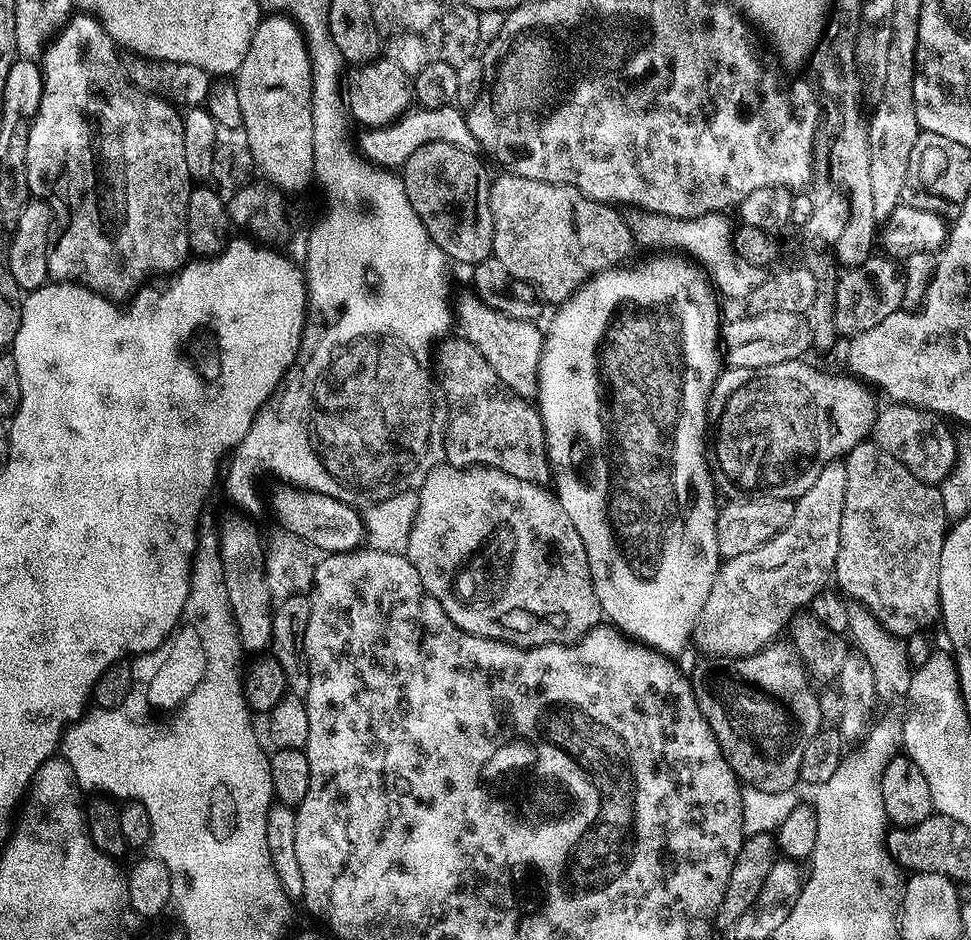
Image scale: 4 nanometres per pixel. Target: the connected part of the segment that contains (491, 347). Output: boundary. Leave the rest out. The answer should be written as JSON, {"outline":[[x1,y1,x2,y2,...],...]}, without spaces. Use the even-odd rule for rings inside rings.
{"outline":[[474,294,467,295,461,298,460,304,458,300,458,324,464,327,463,335,474,346,478,346,478,354,482,354,482,358,486,358,486,362,490,362,490,370,494,370,494,374,498,374,498,378,502,378,504,385,513,394,525,398,535,397,540,390,540,355,544,349,545,337,542,328,540,332,536,322,510,318,506,314,486,306]]}

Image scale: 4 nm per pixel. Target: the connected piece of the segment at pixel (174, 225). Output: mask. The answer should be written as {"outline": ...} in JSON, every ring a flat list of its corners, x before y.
{"outline":[[72,14,67,20,63,21,60,30,61,32,53,38,52,45,50,45,50,40,47,47,43,49,42,59,38,64,41,74,41,102,38,106,38,114,32,119,30,126,30,142,26,142,28,191,35,199,44,201,53,213,64,212,64,229,61,230,60,237,57,240,55,237,51,241,48,250,49,277,56,282,83,284,85,288,97,292,100,296,106,296,113,301,120,302,123,301,124,295,127,297,130,293,133,293,141,283,139,280,150,272,170,274,189,259,186,210,194,184,186,170,186,158,184,157,182,143,184,117,173,105,164,100,159,100,156,96,151,96,150,93,144,92,141,88,137,88,128,79,125,61,123,59,120,61,121,53,118,51,115,42,110,38,110,34,106,34,106,30,95,16]]}

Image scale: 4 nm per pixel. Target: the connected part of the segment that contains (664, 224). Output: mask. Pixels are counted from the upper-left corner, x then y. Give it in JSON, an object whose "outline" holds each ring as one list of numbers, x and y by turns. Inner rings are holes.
{"outline":[[631,209,625,215,635,245,650,250,680,250,694,256,715,290,717,288,722,295,742,302,753,292,754,287,764,281,766,274,759,265,736,256,732,244,734,228,730,226,728,218,725,213,711,212,698,218,678,219,640,209],[728,276,740,276,740,280,736,280,736,284,728,284]]}

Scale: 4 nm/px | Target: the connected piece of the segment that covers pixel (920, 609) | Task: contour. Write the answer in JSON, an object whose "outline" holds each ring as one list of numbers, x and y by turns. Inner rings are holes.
{"outline":[[868,438,860,440,850,449,846,454,844,465,846,466,846,498,842,506,842,530,840,531,840,545,834,573,834,580,837,580,835,583,838,585,839,591,849,601,868,608,870,614,877,619,881,626,895,636,907,638,916,632,931,629,931,624,940,620,940,563,942,562,944,536,950,527,950,517,946,514,946,506,942,506,942,494,939,487,914,478,914,474,910,474,910,470,906,470,906,466,902,466,902,462,898,462,898,458,886,454,886,450,882,450]]}

